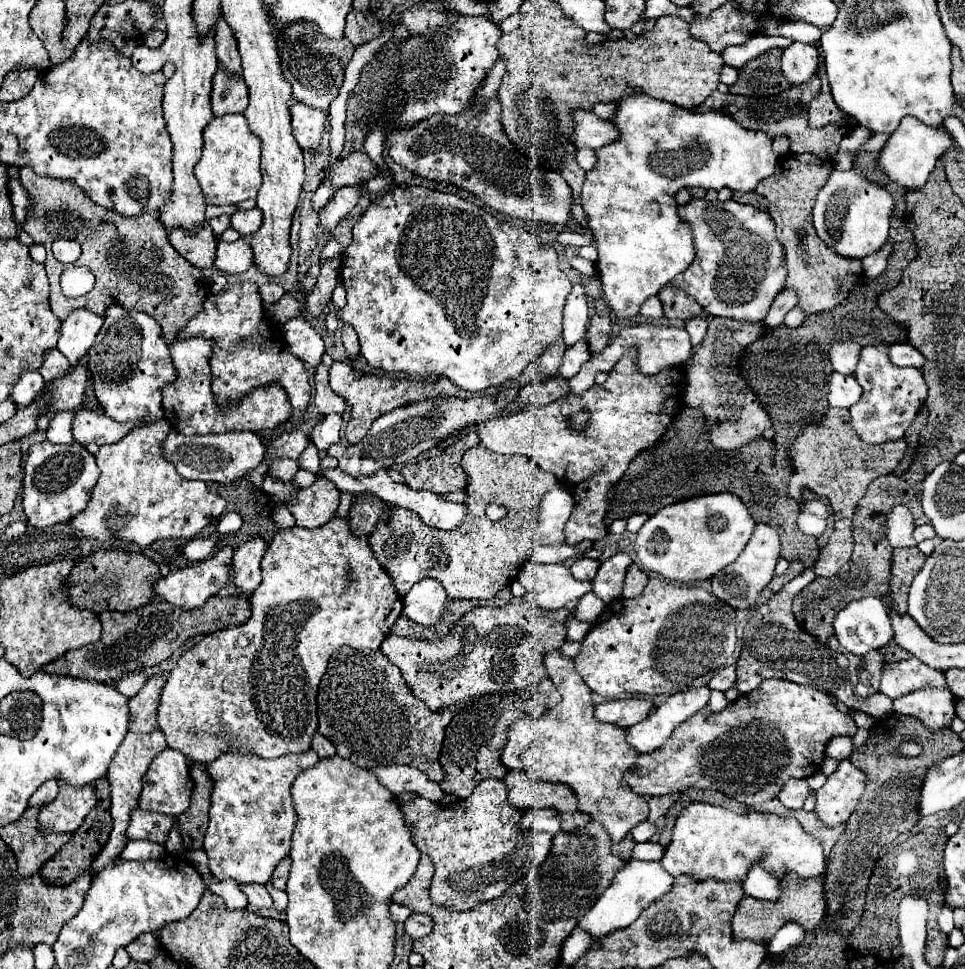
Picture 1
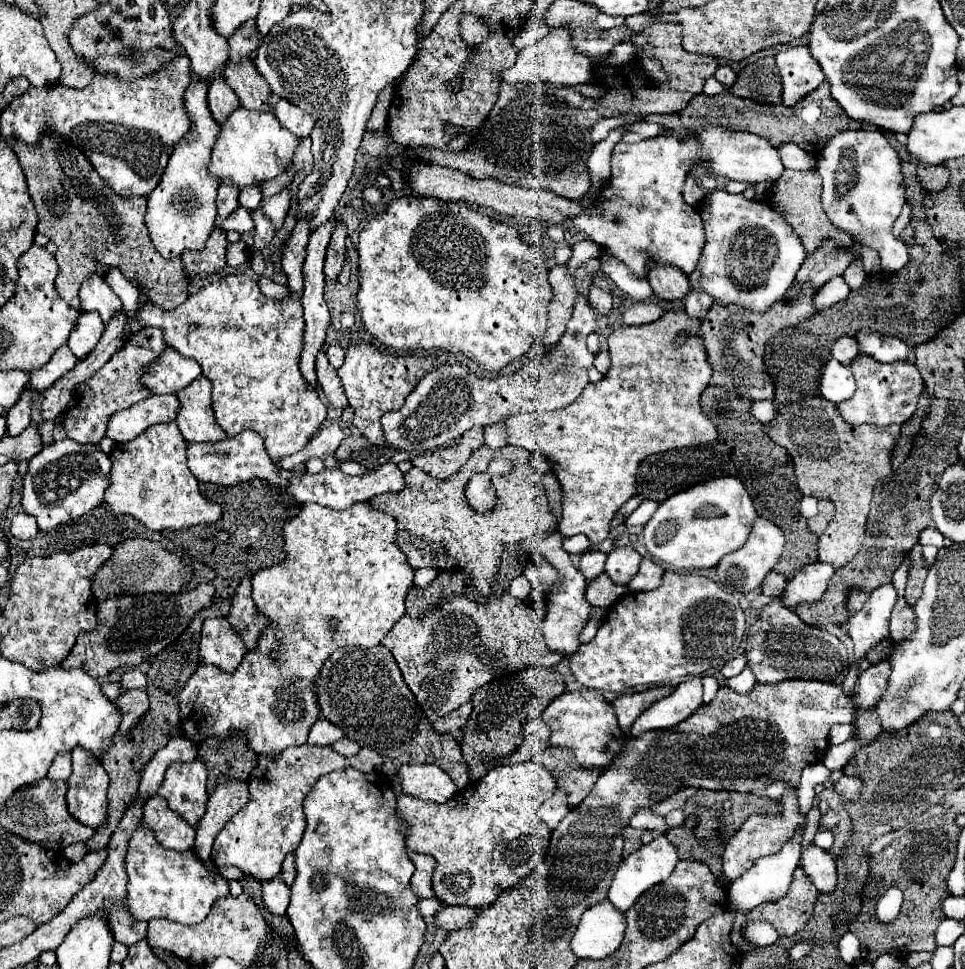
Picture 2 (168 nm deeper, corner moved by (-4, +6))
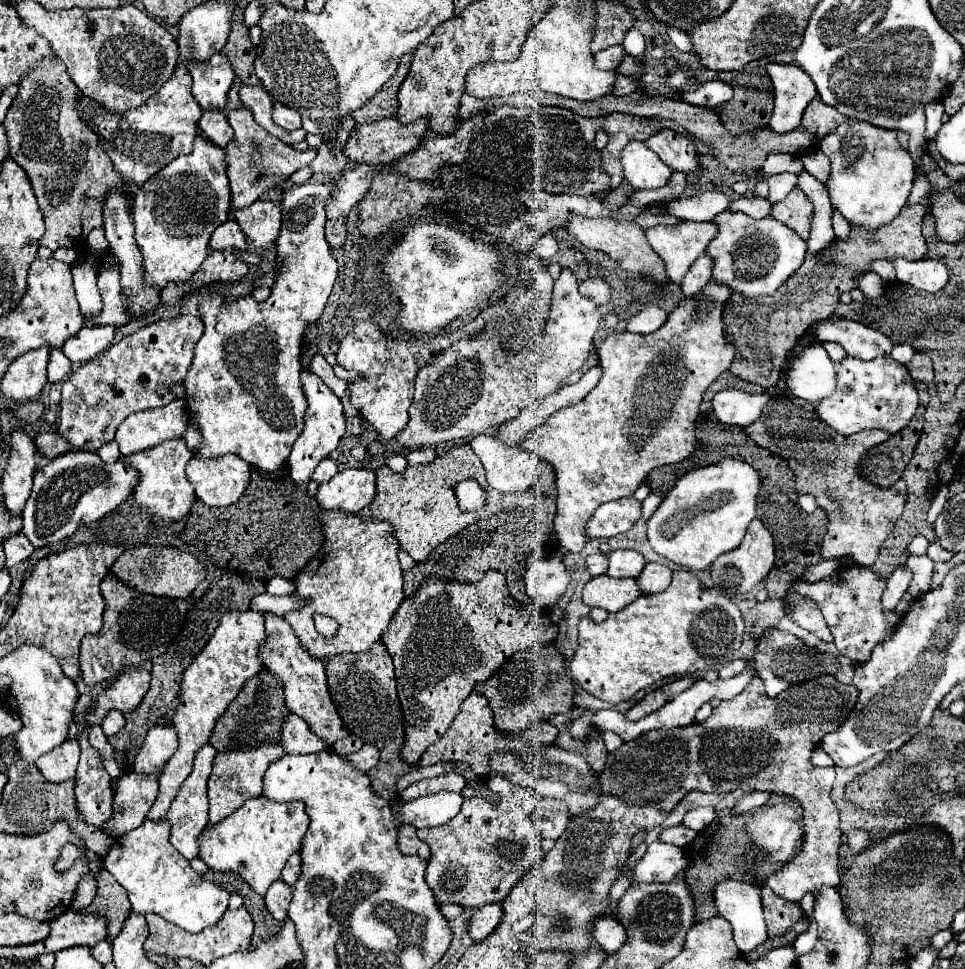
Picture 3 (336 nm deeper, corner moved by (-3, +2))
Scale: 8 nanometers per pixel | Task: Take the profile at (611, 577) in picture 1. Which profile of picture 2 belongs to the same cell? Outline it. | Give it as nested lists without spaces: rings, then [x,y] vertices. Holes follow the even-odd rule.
[[[617,547],[607,555],[605,573],[619,585],[627,585],[639,571],[641,555],[633,547]]]

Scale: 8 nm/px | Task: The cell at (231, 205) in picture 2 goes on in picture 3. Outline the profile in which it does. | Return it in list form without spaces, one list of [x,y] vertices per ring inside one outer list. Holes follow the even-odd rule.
[[[240,107],[236,111],[228,111],[226,113],[232,129],[234,129],[234,139],[226,145],[226,155],[228,155],[228,179],[230,179],[230,191],[232,191],[232,199],[230,199],[230,209],[238,211],[248,207],[252,201],[260,199],[266,191],[276,189],[288,175],[292,175],[296,169],[306,167],[316,151],[306,149],[306,151],[294,151],[290,145],[282,143],[280,139],[272,137],[270,133],[266,133],[256,121],[250,109]],[[252,143],[260,143],[260,147],[264,147],[264,151],[260,151],[260,155],[256,157],[256,151],[252,151]]]

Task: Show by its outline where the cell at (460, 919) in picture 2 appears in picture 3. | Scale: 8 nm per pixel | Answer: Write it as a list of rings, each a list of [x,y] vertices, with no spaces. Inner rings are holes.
[[[492,903],[492,905],[484,905],[480,907],[476,913],[472,913],[472,917],[468,919],[468,935],[474,941],[482,941],[486,939],[494,927],[500,923],[502,919],[502,905]]]

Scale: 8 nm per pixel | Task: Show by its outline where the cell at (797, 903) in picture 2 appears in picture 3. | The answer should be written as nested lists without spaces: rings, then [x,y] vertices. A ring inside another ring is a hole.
[[[762,887],[762,903],[764,903],[764,919],[772,939],[784,935],[804,915],[800,903],[780,899],[778,895],[774,895],[770,887]]]

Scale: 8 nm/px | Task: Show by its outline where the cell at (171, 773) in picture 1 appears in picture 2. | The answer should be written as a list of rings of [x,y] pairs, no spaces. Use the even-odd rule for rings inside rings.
[[[199,757],[191,763],[173,763],[157,795],[165,797],[169,809],[179,813],[195,829],[207,811],[209,799],[205,763]]]

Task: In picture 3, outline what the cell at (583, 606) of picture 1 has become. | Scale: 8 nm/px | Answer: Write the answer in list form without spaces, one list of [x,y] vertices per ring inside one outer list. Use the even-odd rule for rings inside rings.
[[[608,575],[594,577],[586,583],[582,599],[590,607],[602,607],[608,613],[616,613],[640,597],[636,579],[612,579]]]

